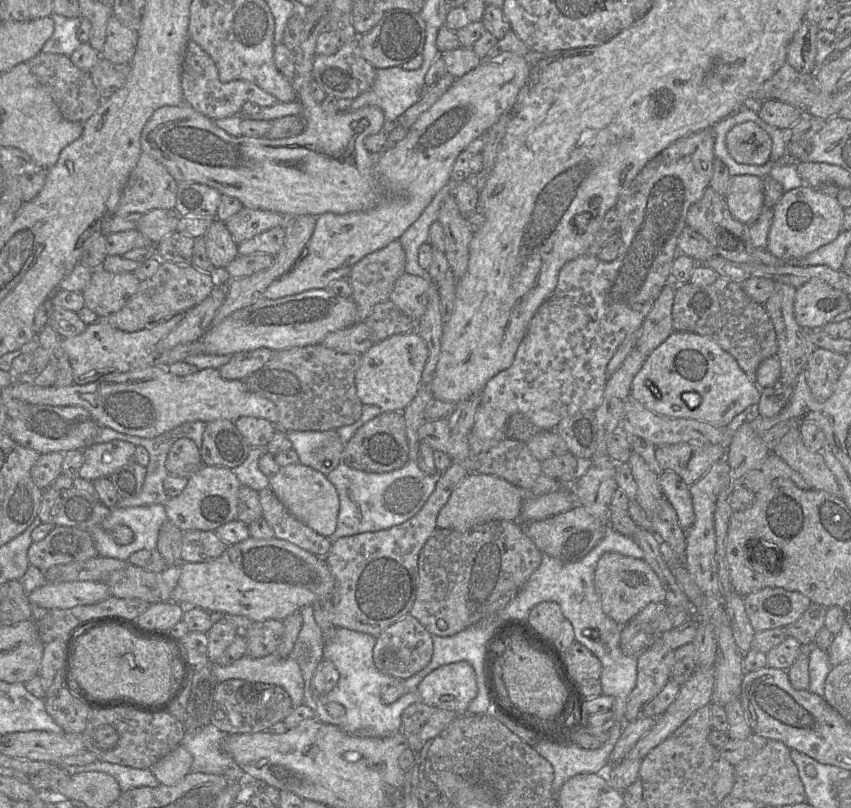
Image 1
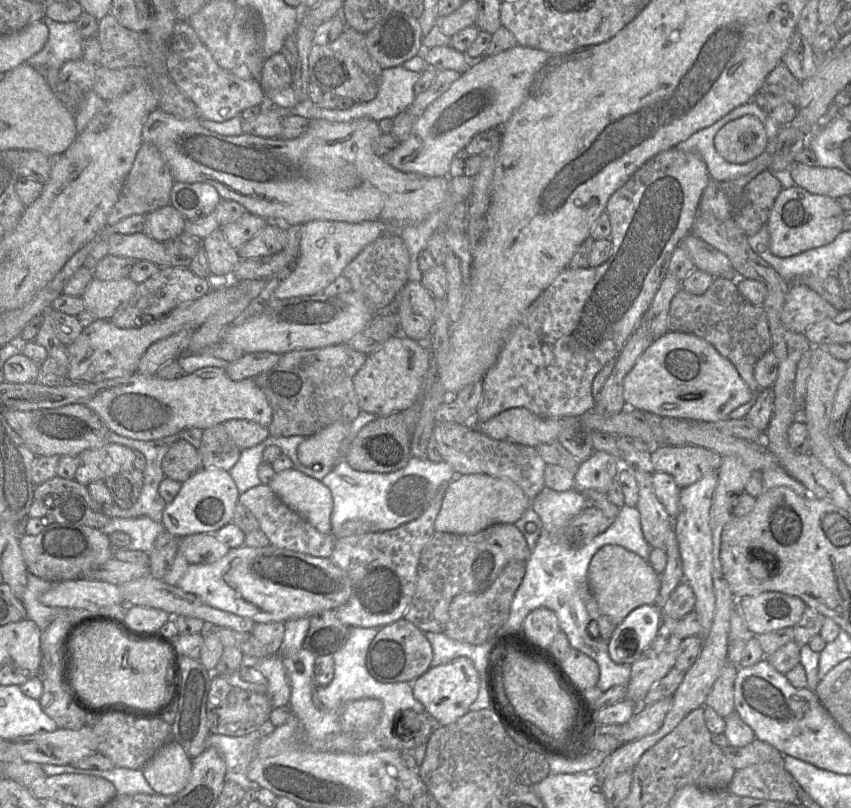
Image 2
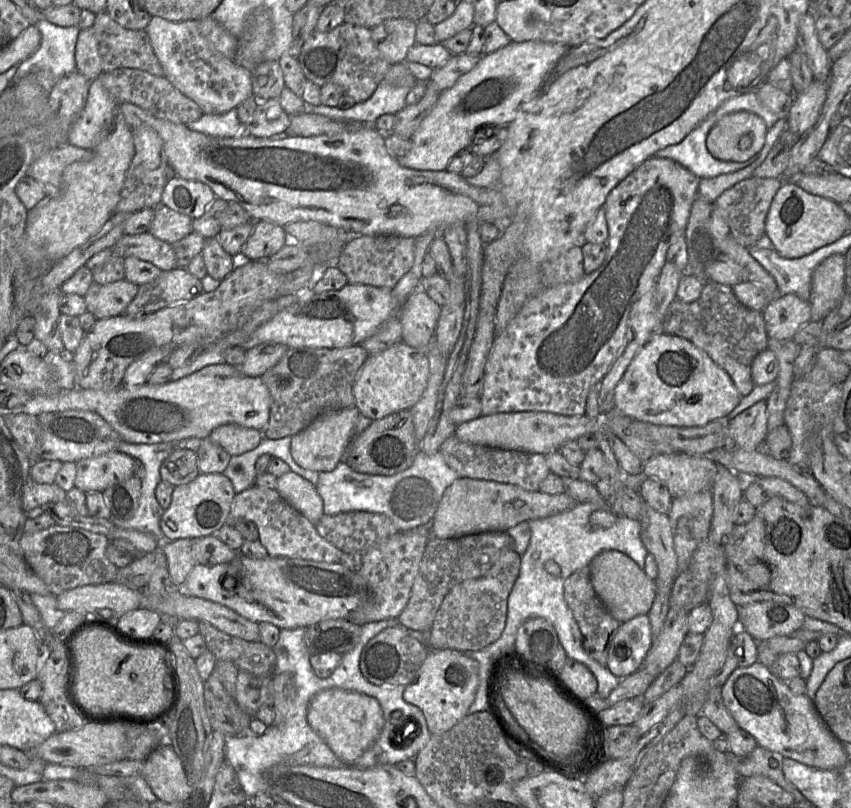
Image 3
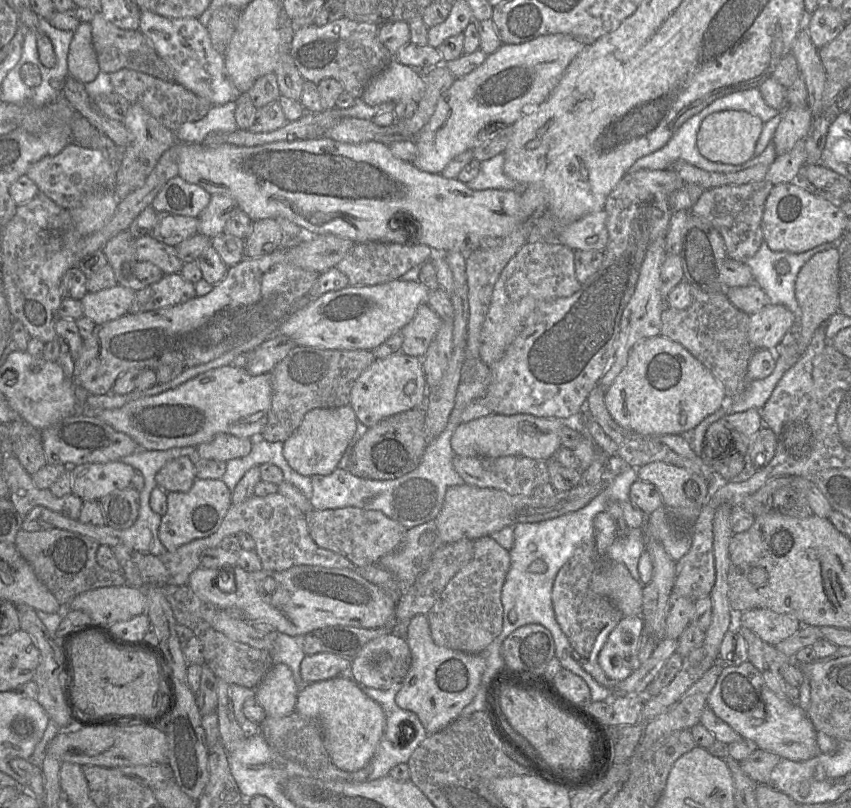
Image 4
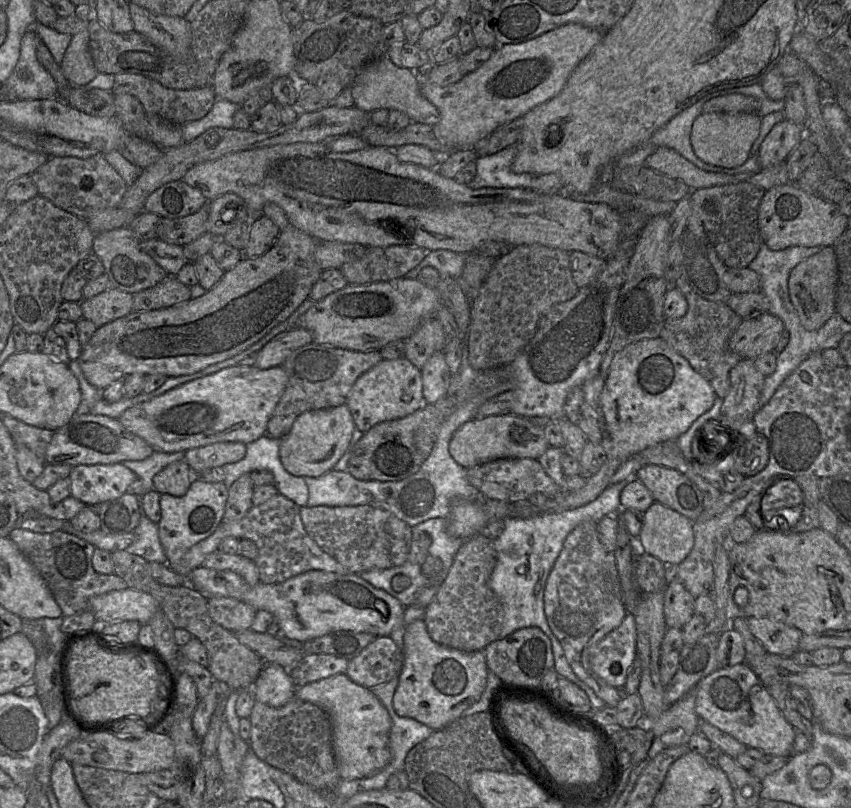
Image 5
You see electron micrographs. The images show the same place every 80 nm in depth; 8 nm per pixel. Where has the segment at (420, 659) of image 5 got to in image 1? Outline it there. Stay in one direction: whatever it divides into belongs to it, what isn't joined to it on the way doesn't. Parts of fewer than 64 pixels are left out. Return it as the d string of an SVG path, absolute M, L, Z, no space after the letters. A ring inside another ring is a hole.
M465 661L443 665L425 676L417 686L416 692L420 701L429 706L466 714L469 703L477 694L475 672Z

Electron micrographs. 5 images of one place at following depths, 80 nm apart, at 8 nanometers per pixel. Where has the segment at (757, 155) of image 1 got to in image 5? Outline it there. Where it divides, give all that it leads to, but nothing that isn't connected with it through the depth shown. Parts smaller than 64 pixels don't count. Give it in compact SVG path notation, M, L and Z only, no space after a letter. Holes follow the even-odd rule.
M702 113L692 124L690 142L695 155L705 163L734 168L749 159L760 129L761 117L757 113Z

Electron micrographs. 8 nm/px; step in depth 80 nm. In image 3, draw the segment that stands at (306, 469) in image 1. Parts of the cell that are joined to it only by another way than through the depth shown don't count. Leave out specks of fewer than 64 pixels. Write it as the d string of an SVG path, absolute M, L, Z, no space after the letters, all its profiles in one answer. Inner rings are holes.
M289 471L277 478L276 491L294 509L315 525L324 515L323 501L316 486Z

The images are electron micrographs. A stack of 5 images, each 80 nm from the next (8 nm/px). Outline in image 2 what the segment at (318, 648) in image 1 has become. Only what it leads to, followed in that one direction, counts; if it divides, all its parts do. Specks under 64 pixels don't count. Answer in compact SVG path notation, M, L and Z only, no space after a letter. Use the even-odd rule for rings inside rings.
M302 617L285 622L284 637L278 654L280 655L291 686L289 708L302 726L303 744L313 750L326 752L354 752L360 754L381 750L413 751L423 743L427 743L429 736L438 726L437 721L428 716L426 723L419 731L415 731L411 740L398 737L402 733L399 729L399 717L405 710L416 713L424 712L423 705L417 701L412 693L412 685L408 682L382 683L375 680L367 671L365 655L367 648L378 628L350 628L345 644L335 652L334 677L327 686L318 686L314 681L314 662L317 658L304 648L304 639L309 629L309 617ZM359 699L378 699L382 703L382 712L376 726L365 735L344 732L341 726L341 712L344 705Z

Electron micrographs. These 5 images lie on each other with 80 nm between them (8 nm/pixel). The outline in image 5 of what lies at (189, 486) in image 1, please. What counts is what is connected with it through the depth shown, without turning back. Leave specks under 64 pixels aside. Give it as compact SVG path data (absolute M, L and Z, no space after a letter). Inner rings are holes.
M193 477L185 495L174 497L160 494L161 518L158 524L158 535L171 566L195 544L208 538L217 529L225 513L228 499L228 488L224 482L207 483Z

